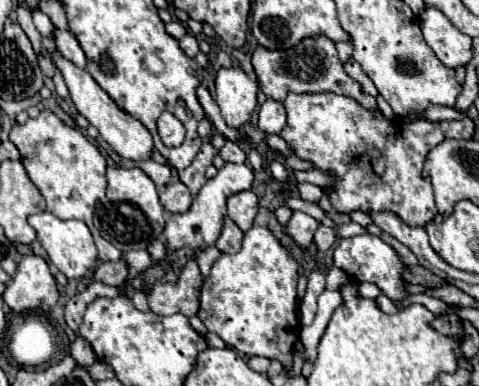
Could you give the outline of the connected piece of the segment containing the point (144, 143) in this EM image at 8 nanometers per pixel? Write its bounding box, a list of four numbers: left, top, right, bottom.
[56,53,154,161]

